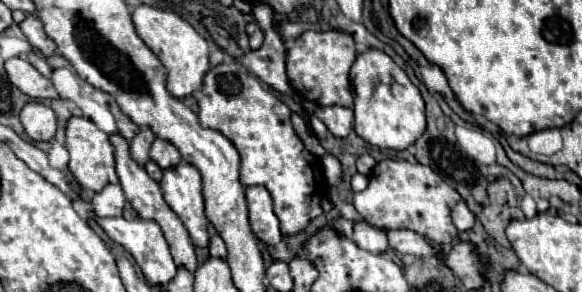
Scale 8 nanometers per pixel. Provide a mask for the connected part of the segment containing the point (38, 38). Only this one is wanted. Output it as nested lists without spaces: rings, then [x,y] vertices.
[[[27,17],[27,19],[25,19],[25,21],[23,21],[19,27],[21,27],[23,35],[27,37],[27,41],[31,43],[31,47],[33,47],[35,51],[43,53],[45,57],[55,55],[57,45],[53,43],[53,39],[49,39],[49,37],[45,35],[43,25],[41,25],[41,21],[39,21],[37,17]]]

